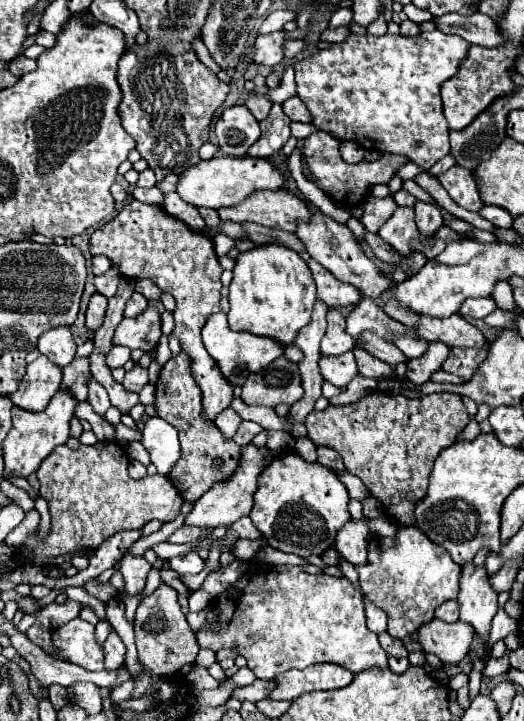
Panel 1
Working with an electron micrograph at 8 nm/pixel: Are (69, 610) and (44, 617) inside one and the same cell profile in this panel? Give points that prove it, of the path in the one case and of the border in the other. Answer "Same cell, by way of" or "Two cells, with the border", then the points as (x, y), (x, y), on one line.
Same cell, by way of (55, 612)

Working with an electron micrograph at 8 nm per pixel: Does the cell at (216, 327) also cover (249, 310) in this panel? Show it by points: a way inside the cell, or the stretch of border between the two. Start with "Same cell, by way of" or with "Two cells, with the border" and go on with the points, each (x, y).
Two cells, with the border (227, 315), (228, 323), (231, 330), (248, 332), (260, 337), (274, 338), (275, 340), (277, 340), (277, 342), (280, 342), (285, 347)

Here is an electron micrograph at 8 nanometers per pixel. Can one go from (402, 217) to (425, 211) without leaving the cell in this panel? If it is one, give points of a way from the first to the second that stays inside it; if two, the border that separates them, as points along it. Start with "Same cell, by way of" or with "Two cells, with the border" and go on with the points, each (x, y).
Two cells, with the border (414, 207), (417, 228), (421, 231), (421, 234), (431, 235), (436, 233)

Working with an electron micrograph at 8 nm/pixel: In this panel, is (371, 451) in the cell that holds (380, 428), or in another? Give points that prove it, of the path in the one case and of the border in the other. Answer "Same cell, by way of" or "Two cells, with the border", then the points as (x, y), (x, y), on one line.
Same cell, by way of (377, 437)

